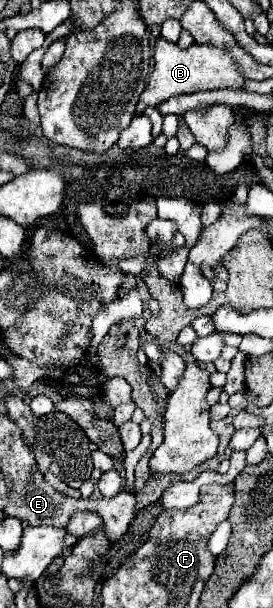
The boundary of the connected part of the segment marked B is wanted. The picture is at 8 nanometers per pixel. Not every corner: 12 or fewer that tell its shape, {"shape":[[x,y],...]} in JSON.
{"shape":[[158,38],[136,106],[200,90],[244,88],[228,48],[180,50]]}

